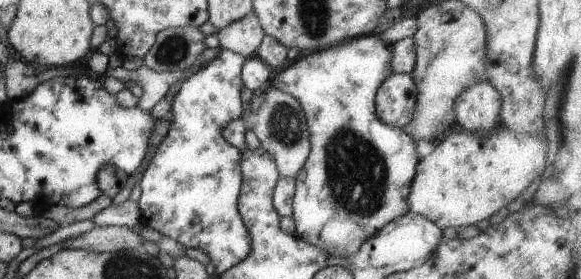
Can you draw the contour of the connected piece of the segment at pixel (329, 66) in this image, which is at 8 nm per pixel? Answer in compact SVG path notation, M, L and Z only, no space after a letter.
M376 29L367 35L361 35L361 37L355 37L349 39L349 41L343 41L343 43L333 45L329 47L329 49L321 49L321 51L317 51L317 53L298 55L289 67L287 66L286 69L279 71L279 73L273 77L274 87L291 95L299 103L305 121L307 121L309 143L311 143L309 155L307 155L307 159L305 159L301 171L297 173L297 177L294 179L295 186L290 217L295 223L295 231L293 231L292 235L299 237L302 241L318 249L324 250L325 253L351 255L365 239L373 237L383 225L386 225L389 221L407 212L407 195L409 194L409 187L411 186L413 175L416 173L415 167L418 163L417 153L415 153L415 142L405 131L402 131L401 128L386 125L379 121L379 117L375 114L374 107L375 91L377 91L377 87L381 85L381 81L383 81L387 75L391 74L391 69L389 69L389 57L391 57L391 55L389 55L389 48L383 45L383 41L379 39L378 29Z

